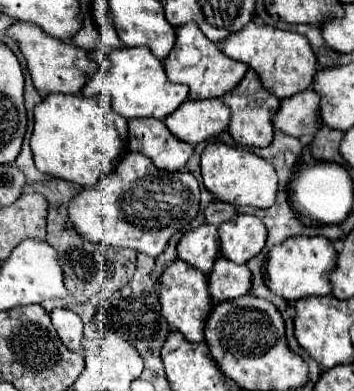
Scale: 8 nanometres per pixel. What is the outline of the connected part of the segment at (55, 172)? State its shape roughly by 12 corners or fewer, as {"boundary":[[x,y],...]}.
{"boundary":[[47,95],[31,151],[91,187],[115,167],[127,119],[111,97]]}

